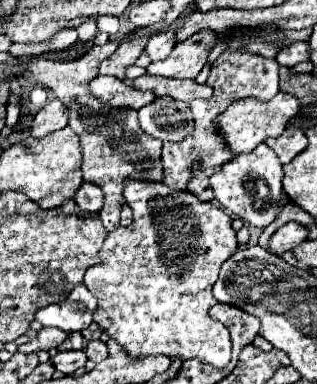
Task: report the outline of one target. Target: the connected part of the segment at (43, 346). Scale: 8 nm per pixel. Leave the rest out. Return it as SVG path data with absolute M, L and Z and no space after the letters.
M43 328L43 330L39 330L37 340L31 340L31 342L19 346L19 350L21 350L21 352L51 350L51 348L57 348L67 336L69 336L69 332L63 332L61 328Z

